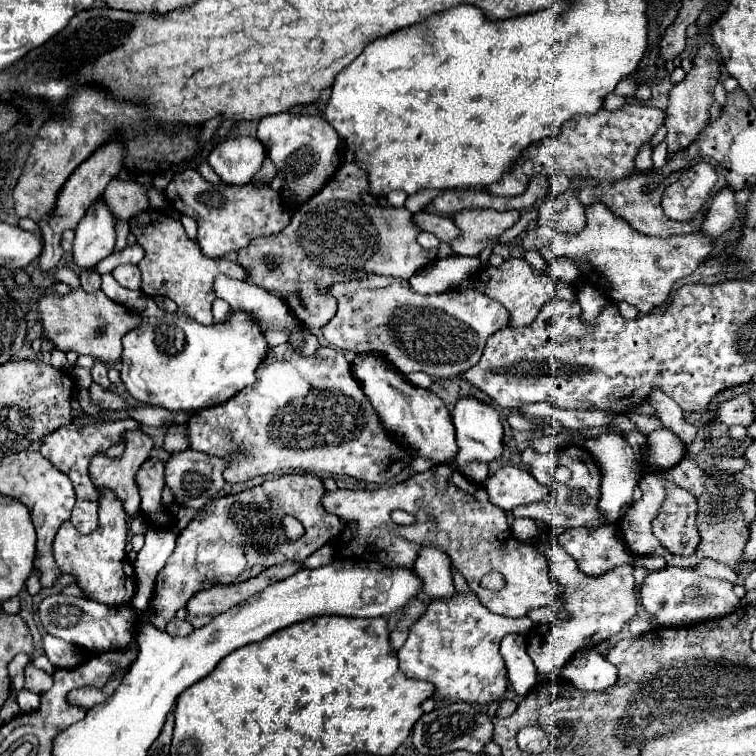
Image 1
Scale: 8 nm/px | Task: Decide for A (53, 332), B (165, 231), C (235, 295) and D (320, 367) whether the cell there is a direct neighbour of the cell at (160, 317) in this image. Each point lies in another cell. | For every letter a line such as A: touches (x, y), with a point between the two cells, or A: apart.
A: touches (129, 311)
B: touches (194, 318)
C: touches (251, 316)
D: touches (241, 389)

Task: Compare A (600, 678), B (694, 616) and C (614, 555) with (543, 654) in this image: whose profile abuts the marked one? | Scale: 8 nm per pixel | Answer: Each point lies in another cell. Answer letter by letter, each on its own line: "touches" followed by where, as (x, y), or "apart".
A: touches (572, 656)
B: touches (638, 598)
C: touches (579, 565)

